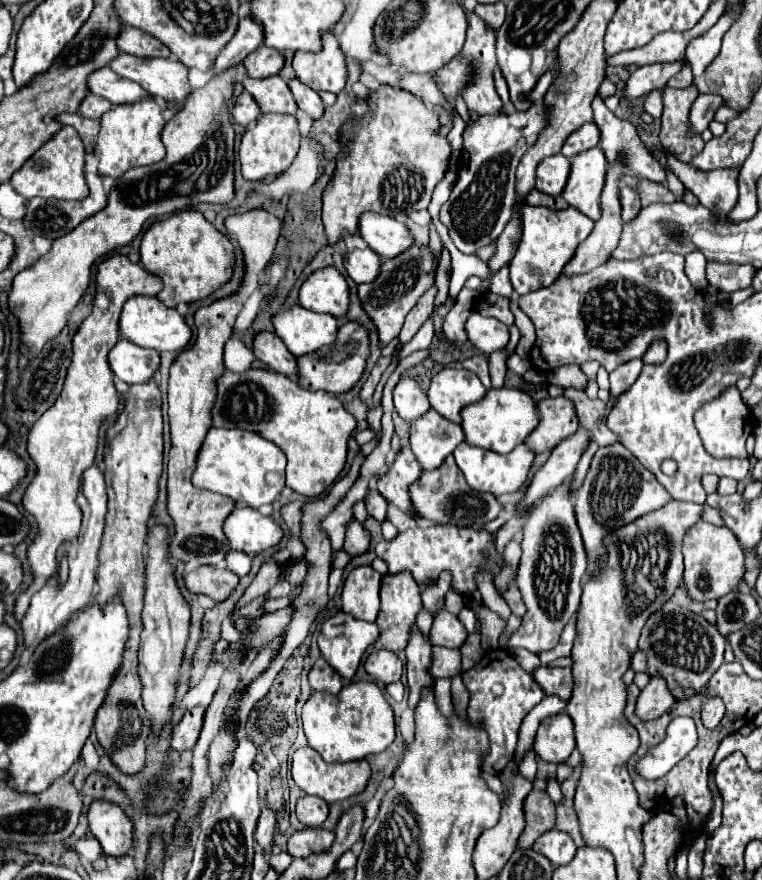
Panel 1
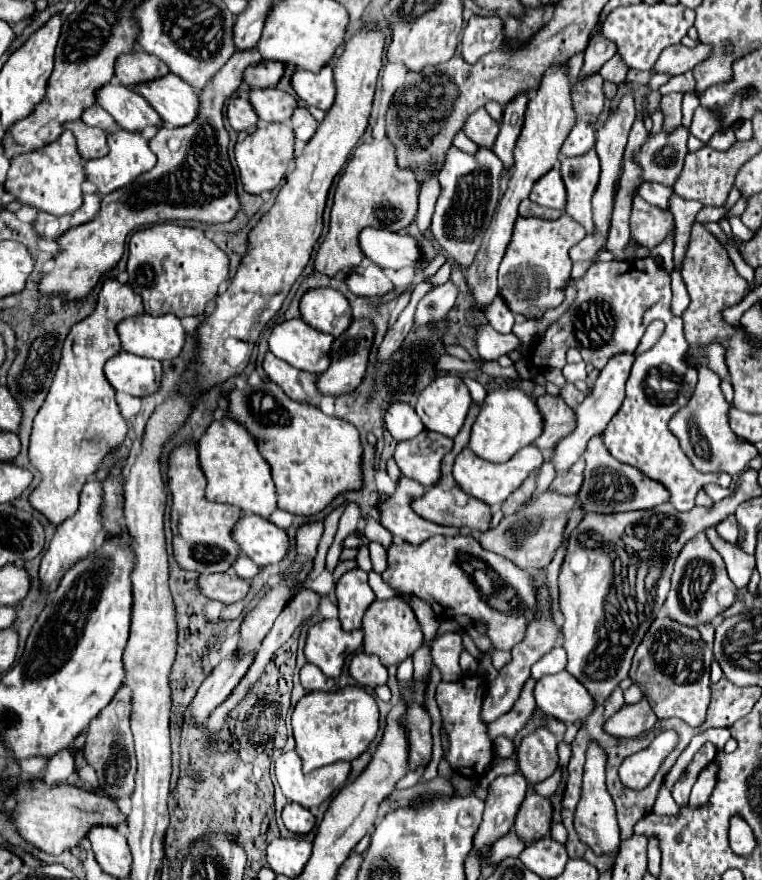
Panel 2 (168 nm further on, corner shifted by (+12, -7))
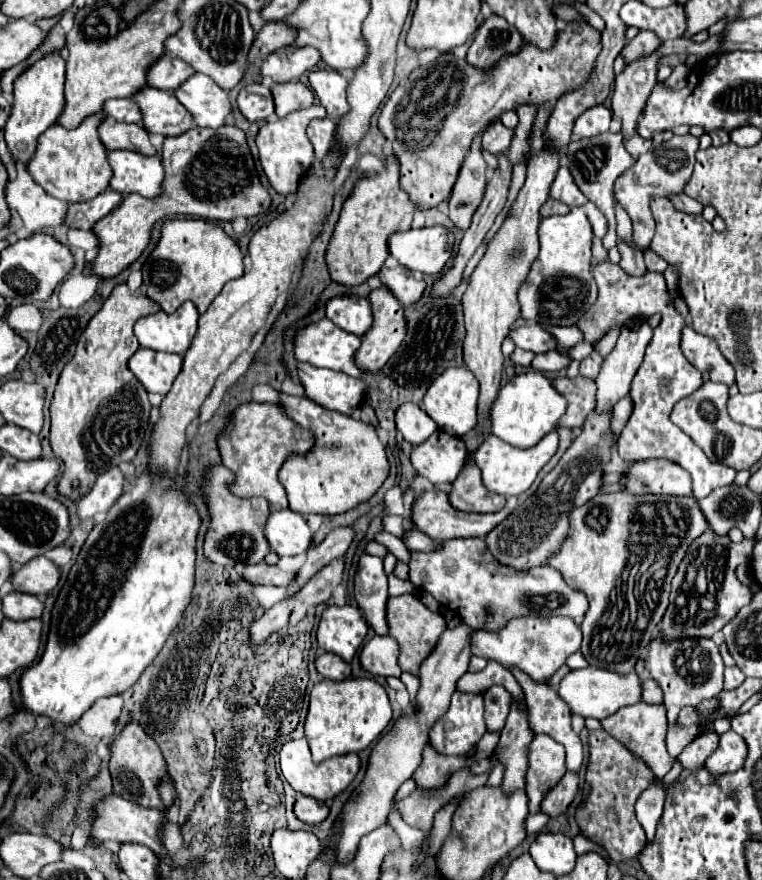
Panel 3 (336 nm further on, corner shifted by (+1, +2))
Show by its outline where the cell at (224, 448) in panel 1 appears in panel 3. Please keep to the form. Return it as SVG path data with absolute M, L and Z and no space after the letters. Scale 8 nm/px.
M245 403L241 405L227 431L219 439L219 451L223 465L229 467L237 479L231 491L239 497L265 497L273 507L287 507L287 495L277 479L277 473L285 459L293 453L305 455L313 447L313 433L293 423L279 403Z

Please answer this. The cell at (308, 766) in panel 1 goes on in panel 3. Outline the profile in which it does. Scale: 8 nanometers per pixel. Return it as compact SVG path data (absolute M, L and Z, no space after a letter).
M293 739L293 741L285 741L281 751L279 751L279 767L281 767L281 775L283 779L299 793L315 797L319 801L329 801L333 797L337 797L341 791L347 789L347 785L355 779L361 763L357 753L349 753L349 755L341 755L341 757L331 757L327 761L321 763L313 763L311 761L311 753L307 747L307 739Z

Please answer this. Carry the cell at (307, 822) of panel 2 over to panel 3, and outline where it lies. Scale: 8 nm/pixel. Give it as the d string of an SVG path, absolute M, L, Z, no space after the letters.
M301 795L297 801L295 801L295 817L303 823L321 823L327 819L329 815L329 807L327 803L323 801L317 801L313 797L305 797Z

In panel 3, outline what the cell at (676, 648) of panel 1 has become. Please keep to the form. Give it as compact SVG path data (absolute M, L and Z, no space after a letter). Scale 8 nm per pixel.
M685 639L665 645L663 641L651 641L645 667L651 677L663 689L663 705L667 709L667 721L675 723L677 715L687 705L699 705L705 699L711 699L723 691L723 671L725 663L721 659L719 647L711 639Z

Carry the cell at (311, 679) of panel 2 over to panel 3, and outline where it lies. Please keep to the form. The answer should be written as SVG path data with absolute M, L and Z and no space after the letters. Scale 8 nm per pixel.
M335 653L319 655L317 661L315 661L315 667L317 667L319 675L323 675L325 679L333 679L333 681L343 681L343 679L347 679L351 675L349 663L335 657Z

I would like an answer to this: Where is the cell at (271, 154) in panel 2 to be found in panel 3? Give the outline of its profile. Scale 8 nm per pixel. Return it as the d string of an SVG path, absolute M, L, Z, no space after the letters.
M312 105L309 109L291 113L285 119L279 119L275 123L265 123L257 133L257 147L259 147L259 159L263 165L263 171L273 185L273 189L281 195L297 193L301 179L313 165L313 145L305 135L305 129L311 119L327 117L327 112L322 105Z

